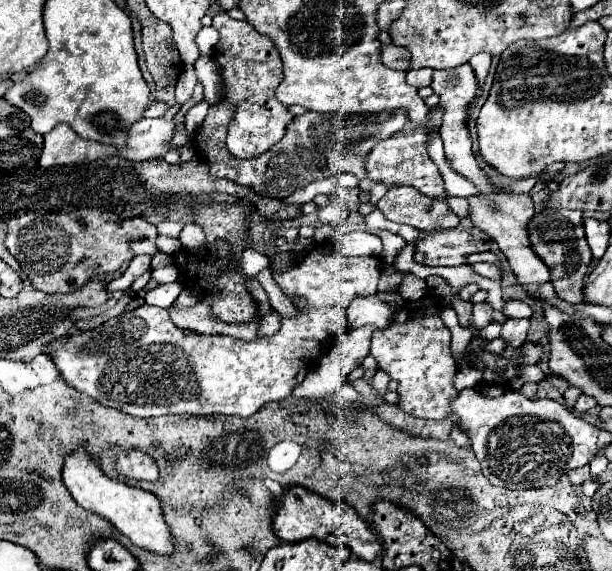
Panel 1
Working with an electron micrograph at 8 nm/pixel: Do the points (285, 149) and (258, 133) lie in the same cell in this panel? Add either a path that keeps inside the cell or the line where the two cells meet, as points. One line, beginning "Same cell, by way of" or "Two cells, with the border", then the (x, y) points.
Two cells, with the border (247, 159), (260, 157), (263, 153), (266, 153), (277, 141), (283, 138), (287, 125), (292, 121)

